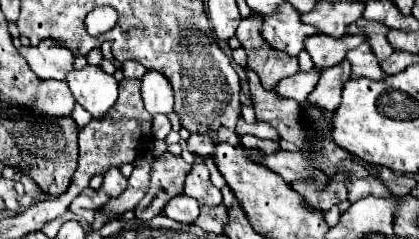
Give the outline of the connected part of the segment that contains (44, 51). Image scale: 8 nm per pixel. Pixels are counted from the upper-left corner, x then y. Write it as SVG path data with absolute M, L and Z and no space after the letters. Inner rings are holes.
M41 41L37 47L21 47L19 53L41 79L65 79L75 61L73 53L57 41Z

